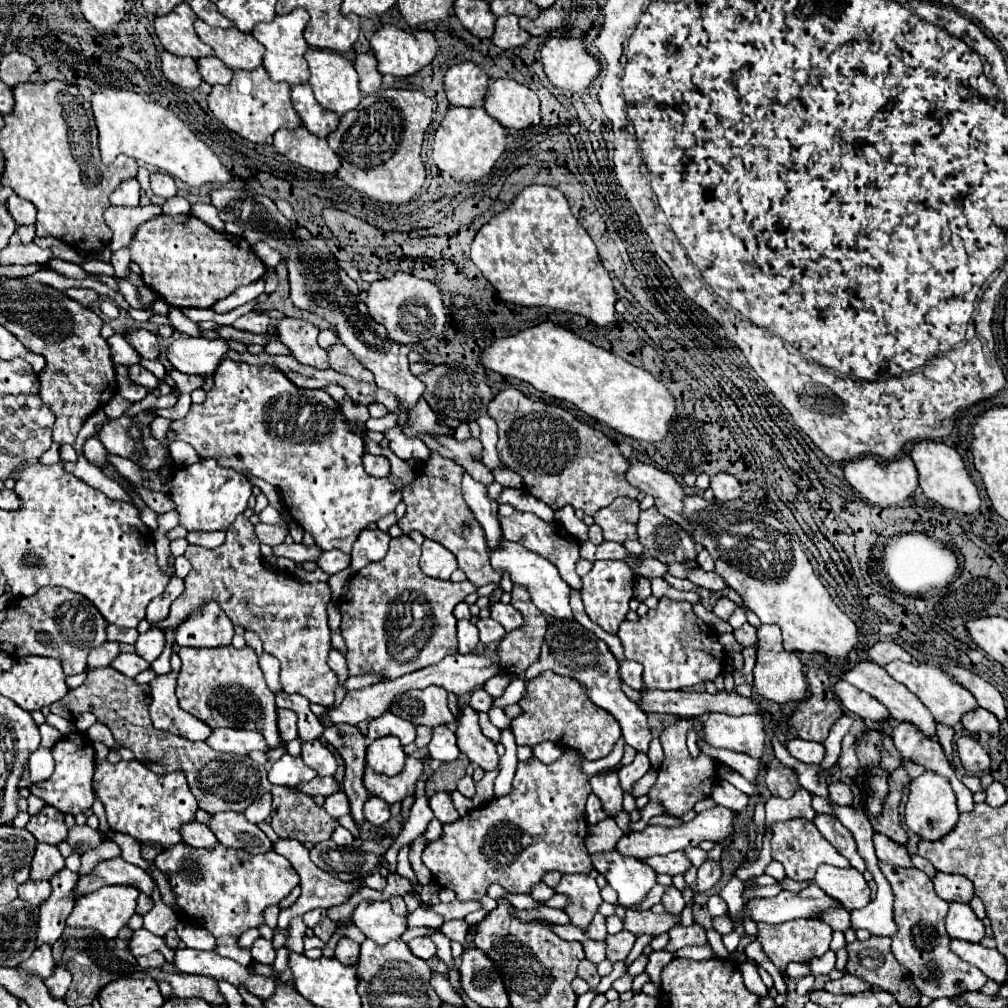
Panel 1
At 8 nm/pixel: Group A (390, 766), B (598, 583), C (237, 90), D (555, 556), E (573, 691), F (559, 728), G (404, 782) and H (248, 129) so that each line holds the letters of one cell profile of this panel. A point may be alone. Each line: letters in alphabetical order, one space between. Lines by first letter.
A
B
C H
D
E F
G

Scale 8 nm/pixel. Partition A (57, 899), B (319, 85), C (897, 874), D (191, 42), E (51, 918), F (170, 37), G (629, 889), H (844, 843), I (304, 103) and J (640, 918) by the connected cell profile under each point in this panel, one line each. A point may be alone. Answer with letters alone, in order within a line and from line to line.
A E
B
C
D F
G
H
I
J

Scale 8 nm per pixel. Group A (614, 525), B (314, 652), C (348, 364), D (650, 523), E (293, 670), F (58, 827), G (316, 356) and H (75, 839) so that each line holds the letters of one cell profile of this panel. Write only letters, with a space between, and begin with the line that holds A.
A
B E
C
D
F
G
H

